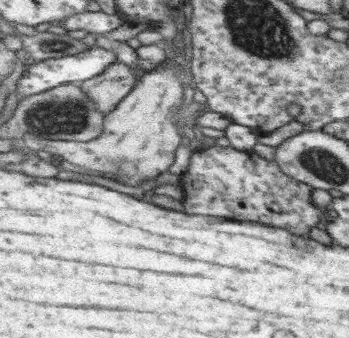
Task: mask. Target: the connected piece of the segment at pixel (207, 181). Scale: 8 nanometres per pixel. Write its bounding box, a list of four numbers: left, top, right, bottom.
[183,145,332,237]

